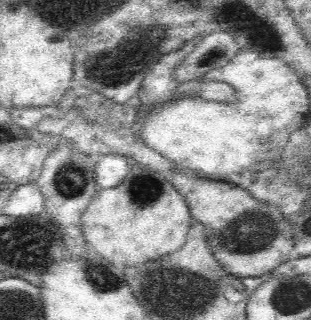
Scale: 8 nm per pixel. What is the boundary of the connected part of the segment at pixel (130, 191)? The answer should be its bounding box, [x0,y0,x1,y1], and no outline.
[81,163,192,265]

